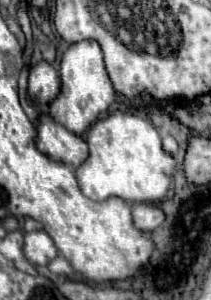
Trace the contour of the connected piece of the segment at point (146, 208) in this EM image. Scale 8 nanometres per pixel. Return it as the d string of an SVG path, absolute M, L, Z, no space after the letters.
M132 204L132 216L134 216L134 224L146 232L152 232L162 224L162 220L166 220L162 208L150 204Z

